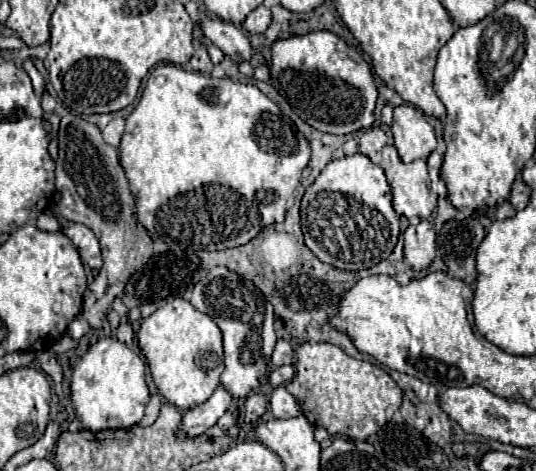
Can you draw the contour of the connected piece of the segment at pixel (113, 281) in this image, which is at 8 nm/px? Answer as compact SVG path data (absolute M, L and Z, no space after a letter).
M47 91L41 97L45 113L57 113L61 117L59 127L59 157L55 169L55 189L61 193L59 213L67 221L77 221L87 225L99 239L103 253L103 267L95 281L87 287L83 295L81 315L91 329L101 329L107 321L107 311L111 309L113 299L123 295L125 283L129 277L147 263L153 253L153 241L147 235L147 229L139 223L135 213L135 199L129 191L125 171L119 163L117 149L109 147L97 125L71 115L63 105L59 105Z

